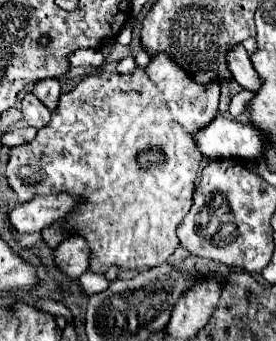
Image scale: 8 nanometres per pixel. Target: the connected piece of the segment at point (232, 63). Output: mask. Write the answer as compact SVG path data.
M236 45L230 53L228 53L228 69L232 71L234 79L250 91L258 91L258 75L254 75L254 67L250 63L250 57L246 53L246 49L240 45Z

